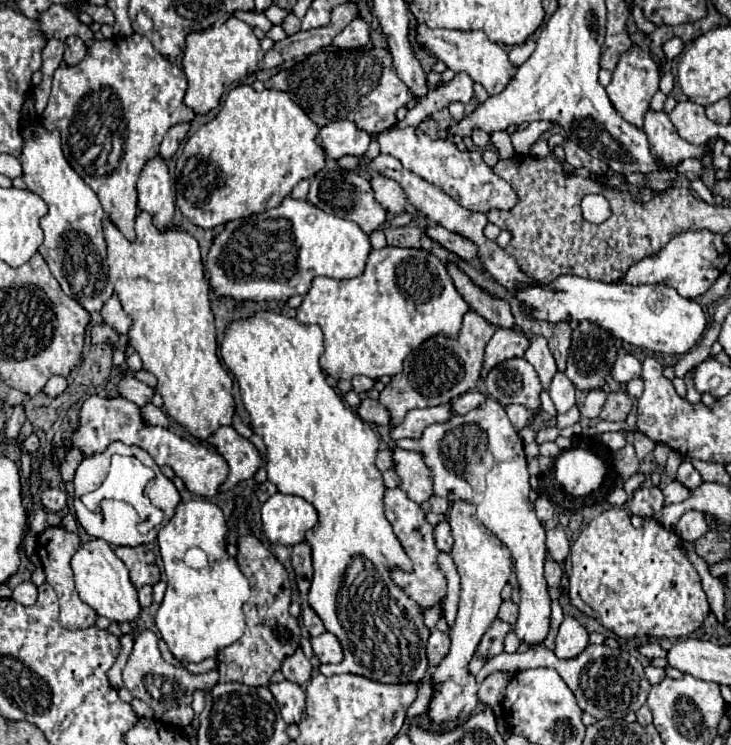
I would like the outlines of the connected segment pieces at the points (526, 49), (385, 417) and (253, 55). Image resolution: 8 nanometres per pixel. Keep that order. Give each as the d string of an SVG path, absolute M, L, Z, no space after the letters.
M527 39L527 41L521 43L521 45L515 45L515 47L509 51L511 63L515 63L515 65L525 63L525 61L531 57L533 49L535 49L535 41L533 41L533 39Z
M365 399L361 401L359 409L357 409L359 417L367 423L375 423L375 425L389 425L391 423L391 415L389 409L385 409L385 405L381 405L375 399Z
M231 17L221 27L189 33L183 53L183 71L189 81L185 105L191 107L195 113L209 113L219 105L225 89L255 73L257 61L261 57L263 51L259 47L259 39L253 33L253 27L239 21L237 17Z

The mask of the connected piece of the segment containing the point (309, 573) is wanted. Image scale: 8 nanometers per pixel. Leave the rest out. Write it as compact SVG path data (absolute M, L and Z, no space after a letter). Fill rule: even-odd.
M305 541L293 547L291 561L293 561L295 575L297 575L299 591L307 593L309 587L311 587L311 579L313 579L313 559L311 559L311 549Z

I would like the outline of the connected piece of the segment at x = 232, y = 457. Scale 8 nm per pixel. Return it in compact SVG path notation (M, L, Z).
M219 427L213 437L203 441L203 445L215 449L229 465L227 481L219 487L219 493L233 489L239 481L253 479L263 465L263 457L257 447L249 439L241 437L233 427Z

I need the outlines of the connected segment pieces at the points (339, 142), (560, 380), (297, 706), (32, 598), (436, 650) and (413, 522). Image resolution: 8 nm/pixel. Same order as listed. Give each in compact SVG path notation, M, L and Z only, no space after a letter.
M333 121L321 129L317 141L325 147L325 153L329 157L341 159L345 155L363 157L371 139L373 137L369 133L365 133L351 121Z
M557 373L553 377L553 383L551 383L551 389L549 389L549 395L555 403L555 409L559 413L565 413L569 411L573 405L575 405L575 387L573 383L565 377L565 373Z
M283 681L277 685L269 685L275 701L279 703L283 721L287 725L299 723L301 719L305 719L305 691L291 681Z
M23 581L21 585L17 585L13 589L11 597L17 603L21 603L21 605L35 605L35 601L37 601L37 587L33 585L33 581Z
M433 629L431 631L431 637L429 637L429 643L427 643L427 659L429 659L429 665L431 667L437 667L447 653L449 653L449 635Z
M399 487L395 489L385 489L385 517L387 521L393 525L393 531L399 539L399 543L403 545L405 553L409 555L409 559L413 561L413 571L403 571L397 567L391 567L391 577L395 581L397 587L405 589L405 593L409 593L409 597L413 597L413 601L417 601L417 605L421 605L423 611L435 607L435 605L443 605L443 597L445 597L445 589L447 589L447 579L439 567L439 549L435 545L435 537L433 537L433 525L425 519L425 511L421 509L419 503L411 501L407 497L407 493Z

